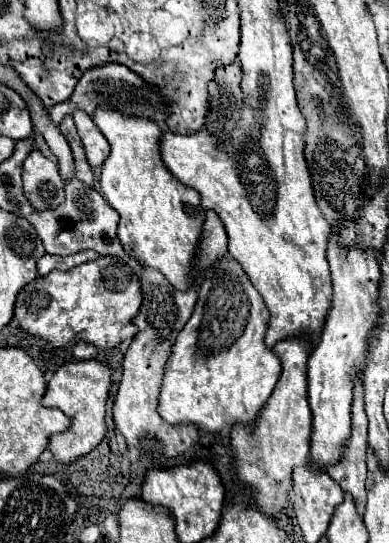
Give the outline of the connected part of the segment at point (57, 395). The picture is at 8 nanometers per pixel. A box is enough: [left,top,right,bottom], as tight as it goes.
[43,359,113,463]

